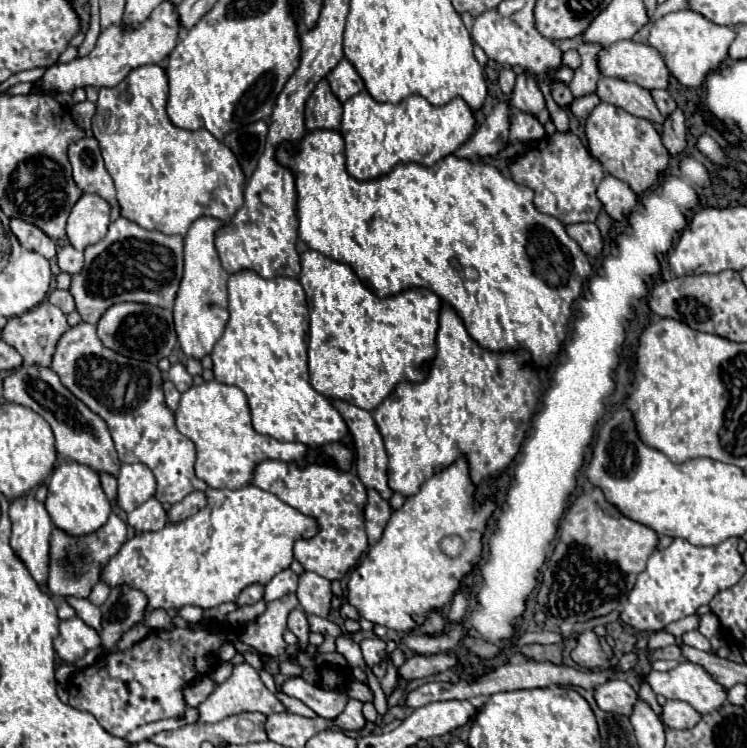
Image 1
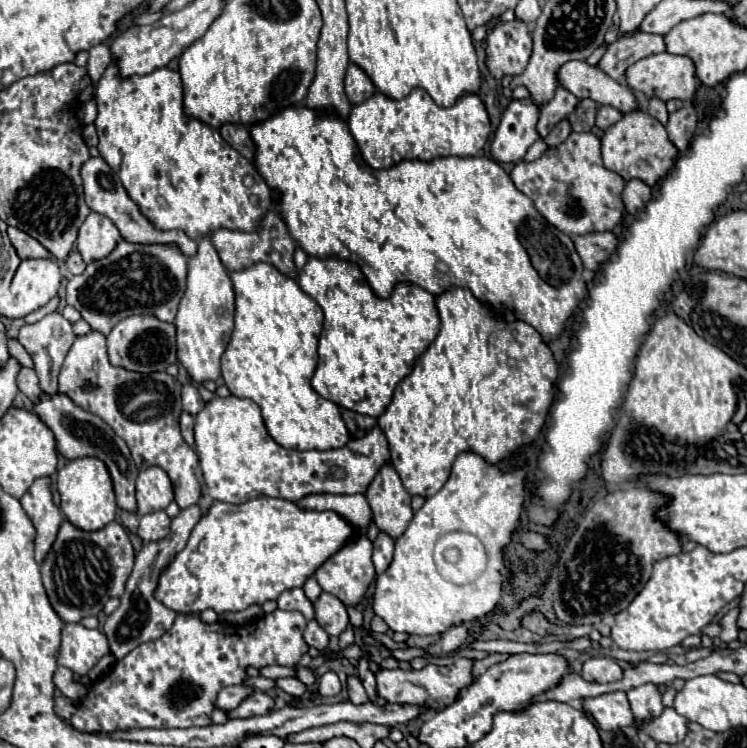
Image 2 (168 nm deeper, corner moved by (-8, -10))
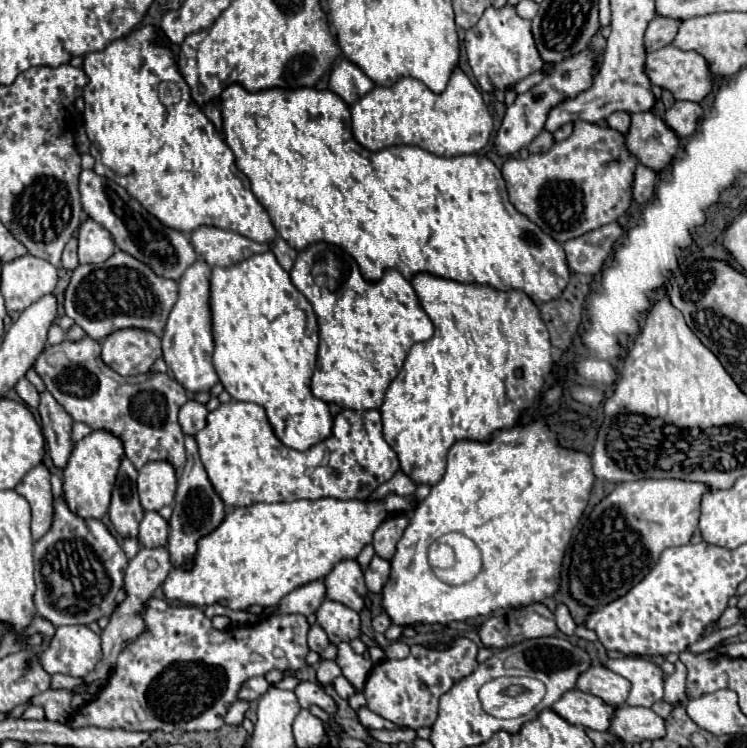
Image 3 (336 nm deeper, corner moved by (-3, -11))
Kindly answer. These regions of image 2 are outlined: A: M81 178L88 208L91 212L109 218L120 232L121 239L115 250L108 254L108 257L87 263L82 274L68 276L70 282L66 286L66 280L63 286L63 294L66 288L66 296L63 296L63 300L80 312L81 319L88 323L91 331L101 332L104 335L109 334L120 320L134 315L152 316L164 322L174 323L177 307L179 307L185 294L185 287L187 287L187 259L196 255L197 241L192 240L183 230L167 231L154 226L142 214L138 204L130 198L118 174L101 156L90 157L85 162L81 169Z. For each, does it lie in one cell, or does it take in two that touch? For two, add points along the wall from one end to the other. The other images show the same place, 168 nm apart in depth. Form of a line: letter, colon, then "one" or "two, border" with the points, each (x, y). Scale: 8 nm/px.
A: two, border (121, 239), (132, 241), (136, 244), (172, 244), (187, 258)

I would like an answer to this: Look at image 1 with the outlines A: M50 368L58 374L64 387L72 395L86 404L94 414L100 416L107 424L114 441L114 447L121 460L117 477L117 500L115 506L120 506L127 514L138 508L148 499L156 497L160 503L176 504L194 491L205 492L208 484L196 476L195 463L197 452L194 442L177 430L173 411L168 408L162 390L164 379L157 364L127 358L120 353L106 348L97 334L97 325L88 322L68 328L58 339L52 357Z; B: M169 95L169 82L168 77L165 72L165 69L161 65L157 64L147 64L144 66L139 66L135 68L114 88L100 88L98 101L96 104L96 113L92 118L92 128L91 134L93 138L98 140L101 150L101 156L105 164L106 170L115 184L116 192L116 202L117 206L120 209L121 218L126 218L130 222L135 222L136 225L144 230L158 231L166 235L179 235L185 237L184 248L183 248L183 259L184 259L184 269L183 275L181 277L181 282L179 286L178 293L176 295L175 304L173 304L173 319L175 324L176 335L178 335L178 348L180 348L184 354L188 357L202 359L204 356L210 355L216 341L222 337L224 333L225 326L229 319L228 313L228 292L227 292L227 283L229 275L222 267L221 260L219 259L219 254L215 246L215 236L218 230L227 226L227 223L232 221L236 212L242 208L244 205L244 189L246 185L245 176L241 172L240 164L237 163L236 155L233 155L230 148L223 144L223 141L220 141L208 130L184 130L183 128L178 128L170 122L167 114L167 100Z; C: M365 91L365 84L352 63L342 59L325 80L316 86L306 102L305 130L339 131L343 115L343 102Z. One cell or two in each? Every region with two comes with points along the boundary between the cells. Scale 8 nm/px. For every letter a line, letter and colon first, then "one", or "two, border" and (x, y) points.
A: two, border (121, 463), (143, 463), (150, 470), (156, 482), (154, 496)
B: two, border (226, 223), (217, 217), (201, 215), (189, 226), (185, 236)
C: two, border (325, 78), (331, 92), (342, 103)

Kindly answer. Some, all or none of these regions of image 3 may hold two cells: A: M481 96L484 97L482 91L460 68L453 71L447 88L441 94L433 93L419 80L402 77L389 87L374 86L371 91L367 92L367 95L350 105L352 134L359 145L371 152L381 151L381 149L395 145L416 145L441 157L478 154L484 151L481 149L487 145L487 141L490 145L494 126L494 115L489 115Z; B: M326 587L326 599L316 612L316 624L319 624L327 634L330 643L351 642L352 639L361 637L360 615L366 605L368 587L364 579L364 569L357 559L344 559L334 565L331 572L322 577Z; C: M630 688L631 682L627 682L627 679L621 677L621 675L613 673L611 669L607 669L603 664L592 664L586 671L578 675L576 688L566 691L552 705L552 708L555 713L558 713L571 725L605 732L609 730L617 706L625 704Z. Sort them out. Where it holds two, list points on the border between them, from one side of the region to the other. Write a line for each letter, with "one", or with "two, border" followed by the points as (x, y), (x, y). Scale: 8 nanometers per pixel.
A: one
B: two, border (326, 599), (329, 598), (341, 602), (357, 612)
C: two, border (576, 688), (594, 694), (616, 706)

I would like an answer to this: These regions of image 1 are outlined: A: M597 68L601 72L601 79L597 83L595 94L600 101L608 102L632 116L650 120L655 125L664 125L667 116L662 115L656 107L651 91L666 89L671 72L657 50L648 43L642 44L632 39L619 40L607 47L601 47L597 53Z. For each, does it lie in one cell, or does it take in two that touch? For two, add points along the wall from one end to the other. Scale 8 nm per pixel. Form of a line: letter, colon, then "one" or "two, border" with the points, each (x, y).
A: two, border (601, 77), (623, 79), (637, 83), (650, 91)

